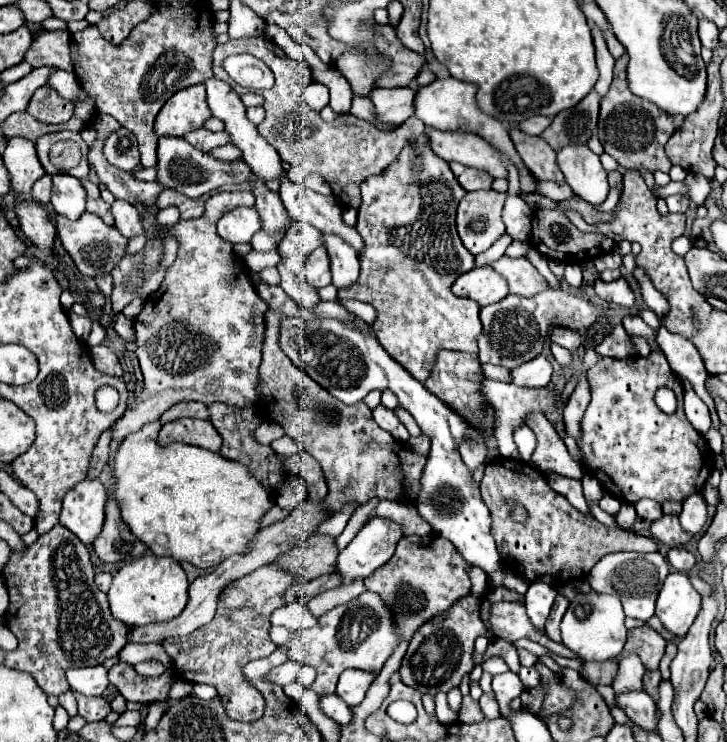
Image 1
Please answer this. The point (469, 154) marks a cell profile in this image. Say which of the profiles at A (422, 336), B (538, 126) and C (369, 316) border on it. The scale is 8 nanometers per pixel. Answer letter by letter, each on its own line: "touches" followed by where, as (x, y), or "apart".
A: touches (433, 151)
B: apart
C: apart

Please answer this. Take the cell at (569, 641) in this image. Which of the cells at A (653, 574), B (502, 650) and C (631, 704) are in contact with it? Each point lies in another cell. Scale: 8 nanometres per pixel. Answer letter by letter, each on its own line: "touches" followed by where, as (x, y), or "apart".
A: touches (612, 595)
B: apart
C: apart

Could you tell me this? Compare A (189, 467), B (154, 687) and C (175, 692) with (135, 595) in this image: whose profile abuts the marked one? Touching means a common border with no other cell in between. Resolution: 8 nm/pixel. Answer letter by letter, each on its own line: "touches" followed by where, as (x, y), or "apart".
A: touches (163, 556)
B: apart
C: apart

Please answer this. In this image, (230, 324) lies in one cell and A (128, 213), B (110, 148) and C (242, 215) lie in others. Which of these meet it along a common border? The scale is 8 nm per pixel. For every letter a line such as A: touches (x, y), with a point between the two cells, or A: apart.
A: touches (125, 201)
B: touches (105, 156)
C: touches (222, 215)

